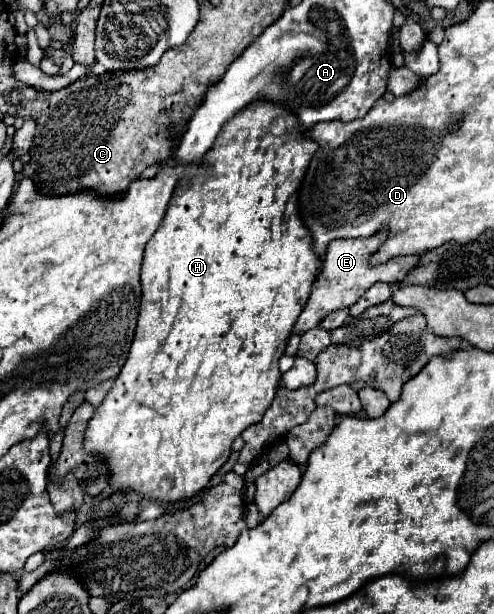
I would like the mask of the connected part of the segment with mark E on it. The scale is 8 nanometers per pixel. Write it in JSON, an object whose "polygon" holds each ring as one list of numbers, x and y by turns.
{"polygon":[[380,231,380,235,366,237,366,239,336,239,328,245,326,255,324,255,324,265,322,265,320,273,316,275,310,299,292,329,294,335,304,335,312,327,320,325,320,321,330,311,336,311,340,307,352,307,364,295,364,291,368,287,372,287,374,283,378,283,378,281,396,283,396,279,402,279,404,271,408,271,408,267,412,267,412,263,416,263,416,255,412,255,412,257,396,257,396,259,390,259,388,263,376,265,376,267,370,265,368,255,372,251,376,251,376,247,380,247,380,243,384,243,384,231]]}

